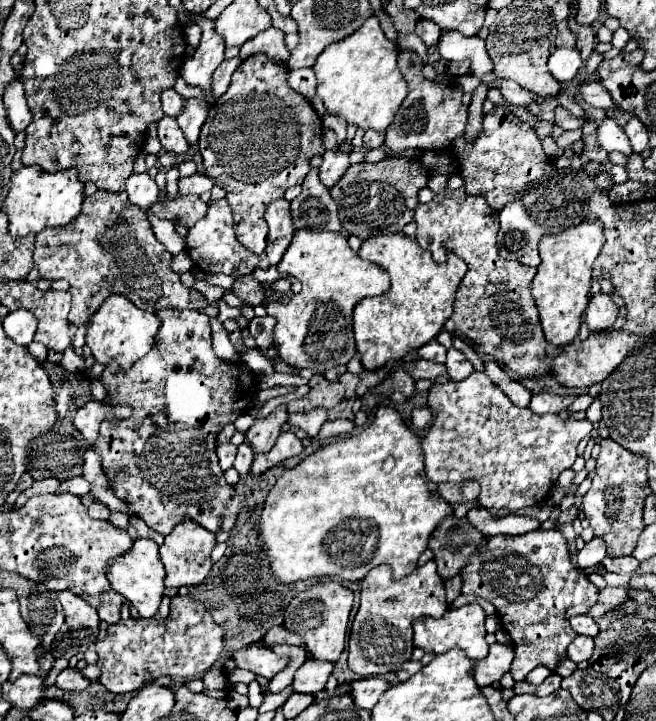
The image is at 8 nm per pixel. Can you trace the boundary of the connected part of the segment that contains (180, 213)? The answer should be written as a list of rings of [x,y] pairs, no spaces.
[[[160,195],[158,203],[150,207],[150,213],[158,219],[168,219],[174,225],[192,227],[196,221],[200,221],[206,215],[208,205],[198,195],[178,195],[170,199],[168,195]]]

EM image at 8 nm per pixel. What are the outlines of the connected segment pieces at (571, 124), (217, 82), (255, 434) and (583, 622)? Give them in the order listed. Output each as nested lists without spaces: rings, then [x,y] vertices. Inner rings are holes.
[[[556,107],[556,125],[562,129],[580,129],[586,123],[586,119],[574,117],[568,109],[564,107]]]
[[[240,57],[224,59],[224,63],[220,63],[220,67],[214,71],[214,79],[212,79],[212,97],[214,97],[214,99],[218,99],[220,95],[224,95],[224,93],[228,91],[230,77],[232,77],[232,73],[238,69],[240,63],[242,63]]]
[[[276,409],[270,417],[256,419],[256,423],[246,433],[246,443],[252,447],[252,451],[256,455],[270,451],[270,447],[276,443],[278,435],[280,435],[280,429],[286,423],[286,419],[288,419],[286,409]]]
[[[590,615],[572,617],[572,619],[570,619],[570,625],[572,625],[572,629],[574,629],[578,635],[588,635],[588,637],[596,637],[596,635],[598,635],[598,625],[596,625],[596,621],[594,621]]]

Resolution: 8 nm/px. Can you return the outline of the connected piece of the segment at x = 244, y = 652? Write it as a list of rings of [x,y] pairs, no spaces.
[[[258,645],[256,647],[244,647],[244,649],[236,651],[234,661],[236,661],[236,667],[254,671],[256,675],[262,675],[266,679],[272,679],[276,673],[280,673],[288,665],[288,659],[278,657],[270,649],[258,647]]]

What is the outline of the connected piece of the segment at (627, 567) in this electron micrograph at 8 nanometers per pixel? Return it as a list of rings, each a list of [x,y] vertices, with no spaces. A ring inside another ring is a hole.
[[[630,555],[630,557],[606,557],[606,559],[602,561],[602,565],[604,565],[604,569],[606,569],[606,571],[626,575],[626,573],[636,571],[638,561],[636,561],[632,555]]]

